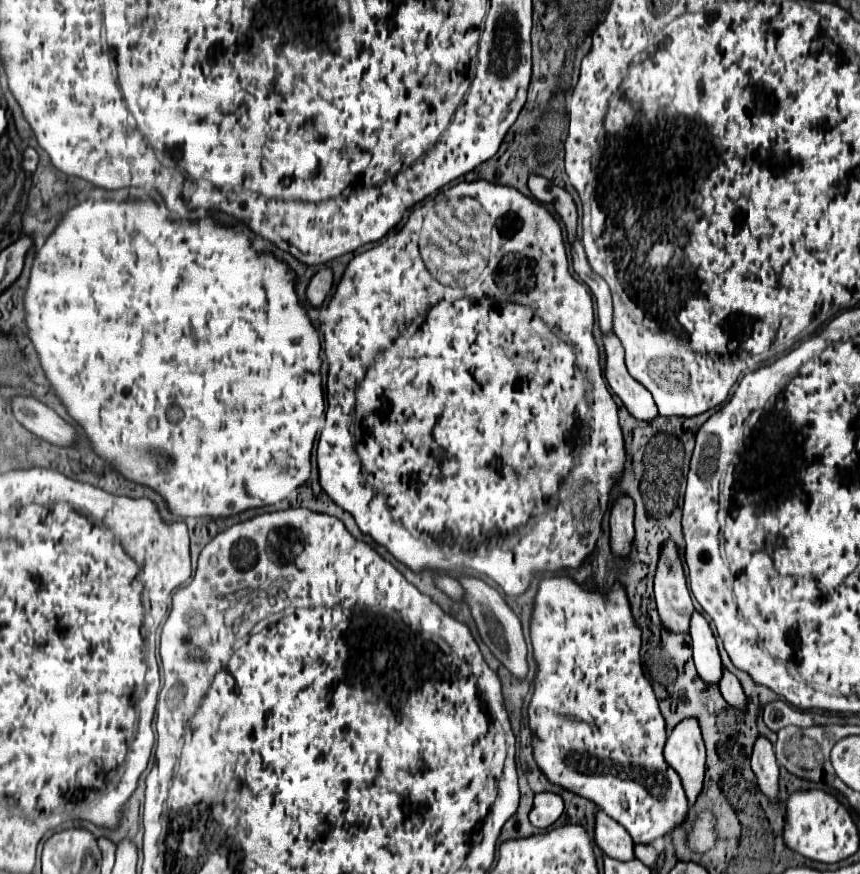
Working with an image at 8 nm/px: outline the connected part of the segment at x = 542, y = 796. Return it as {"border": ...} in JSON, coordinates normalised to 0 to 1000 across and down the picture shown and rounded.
{"border":[[[627,906],[622,908],[622,920],[620,927],[615,931],[617,943],[622,947],[638,947],[643,941],[650,938],[650,934],[655,931],[655,913],[645,906]]]}

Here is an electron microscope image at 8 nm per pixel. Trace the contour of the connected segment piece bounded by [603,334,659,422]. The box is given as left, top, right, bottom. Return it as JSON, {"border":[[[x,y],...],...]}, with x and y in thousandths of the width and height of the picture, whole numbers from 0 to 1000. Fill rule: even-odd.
{"border":[[[703,384],[703,405],[706,405],[706,416],[703,416],[703,432],[713,449],[722,455],[724,465],[729,471],[745,483],[757,483],[759,478],[766,476],[762,460],[757,458],[752,444],[743,442],[741,435],[734,432],[734,428],[727,421],[724,412],[724,396],[717,389],[717,384]]]}

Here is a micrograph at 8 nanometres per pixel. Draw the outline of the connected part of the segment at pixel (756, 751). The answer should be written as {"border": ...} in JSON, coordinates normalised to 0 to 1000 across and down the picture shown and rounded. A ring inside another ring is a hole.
{"border":[[[880,844],[873,865],[873,879],[880,888],[883,904],[897,920],[906,918],[906,874],[901,870],[899,854],[892,844]]]}

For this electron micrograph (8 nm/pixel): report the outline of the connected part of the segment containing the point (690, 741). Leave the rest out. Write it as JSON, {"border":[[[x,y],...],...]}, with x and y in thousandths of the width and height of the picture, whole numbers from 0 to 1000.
{"border":[[[799,822],[785,831],[773,851],[773,872],[792,888],[801,922],[806,922],[820,892],[820,854],[810,824]]]}

